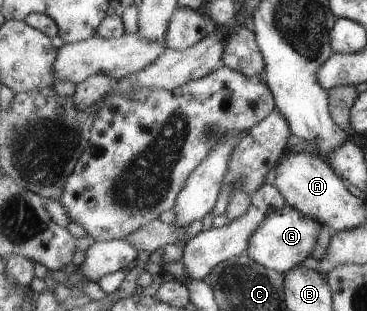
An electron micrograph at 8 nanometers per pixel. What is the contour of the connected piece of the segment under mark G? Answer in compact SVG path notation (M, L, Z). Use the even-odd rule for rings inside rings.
M287 203L286 207L274 211L260 223L256 233L250 238L250 247L248 247L246 253L256 263L284 273L292 267L296 267L296 265L301 265L302 261L310 257L322 226L320 221L308 217L305 213Z

